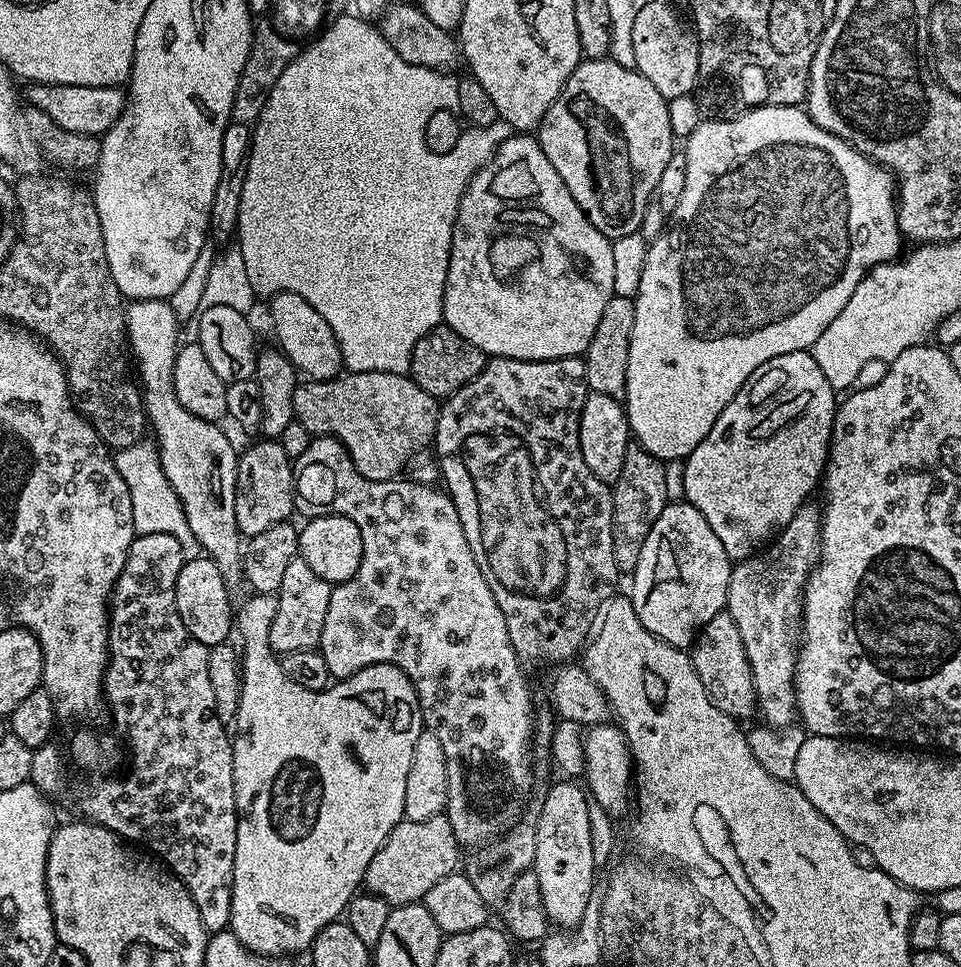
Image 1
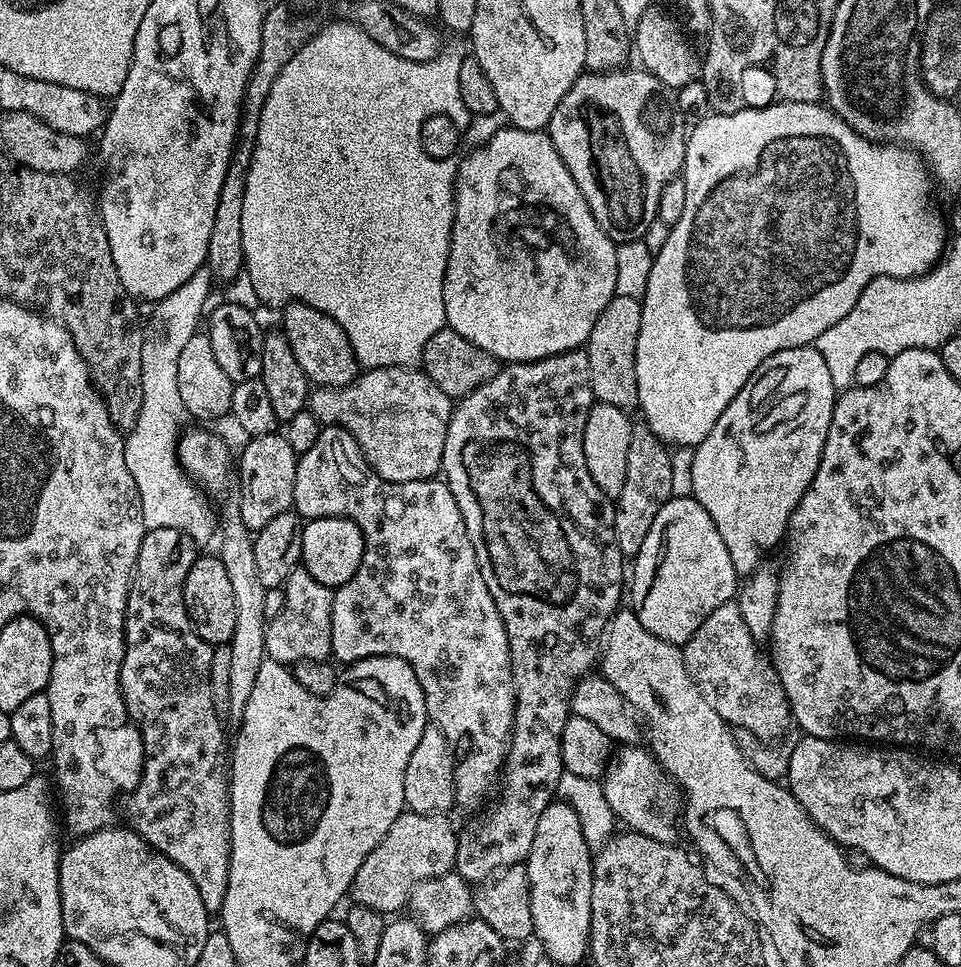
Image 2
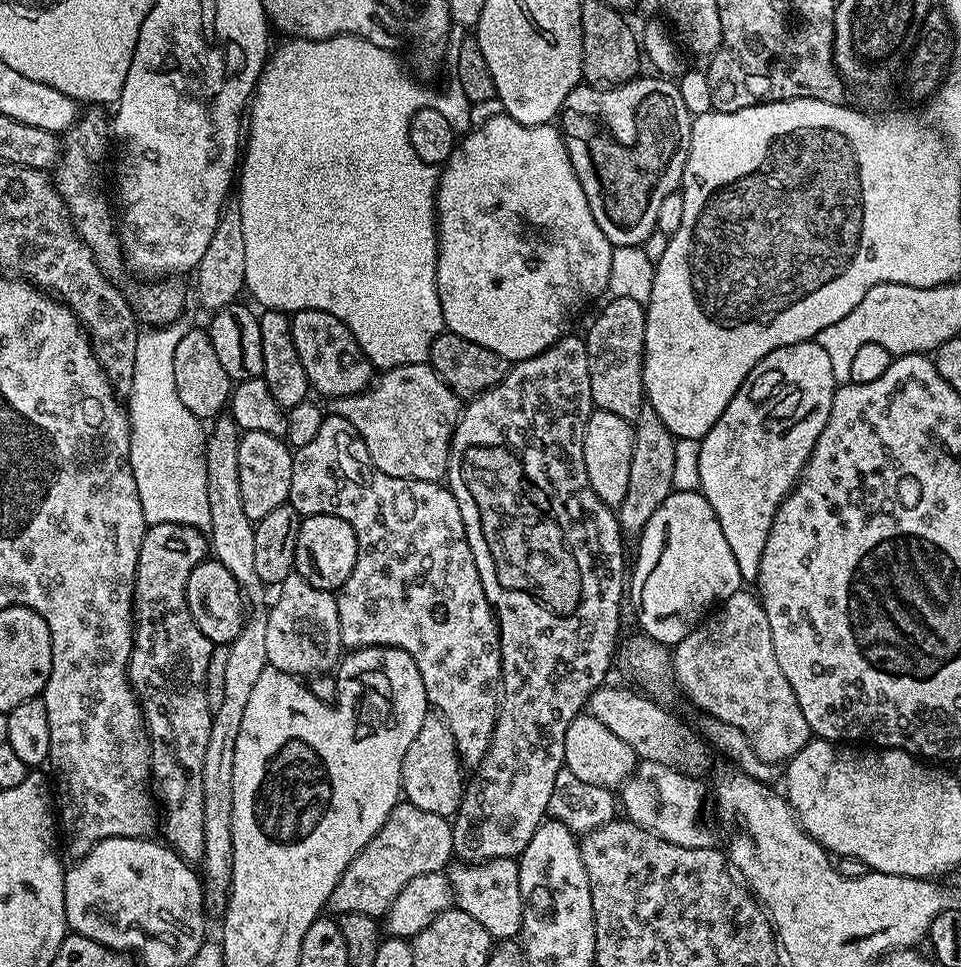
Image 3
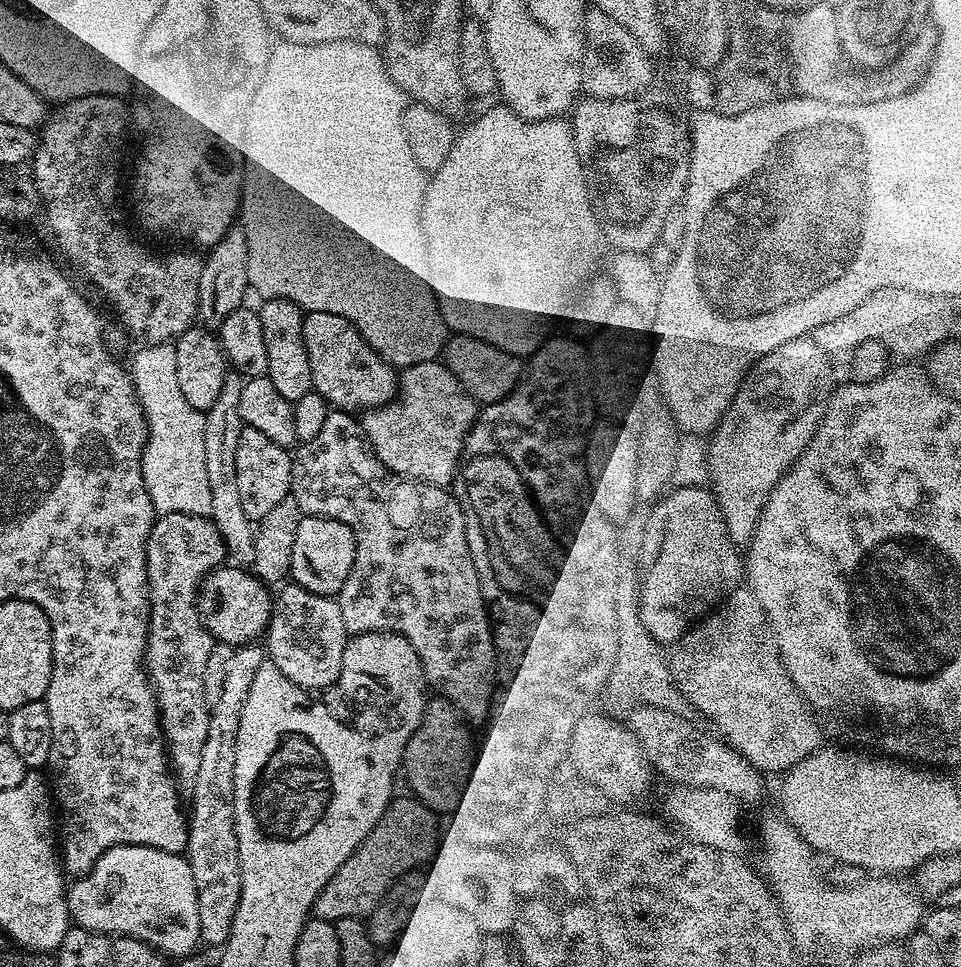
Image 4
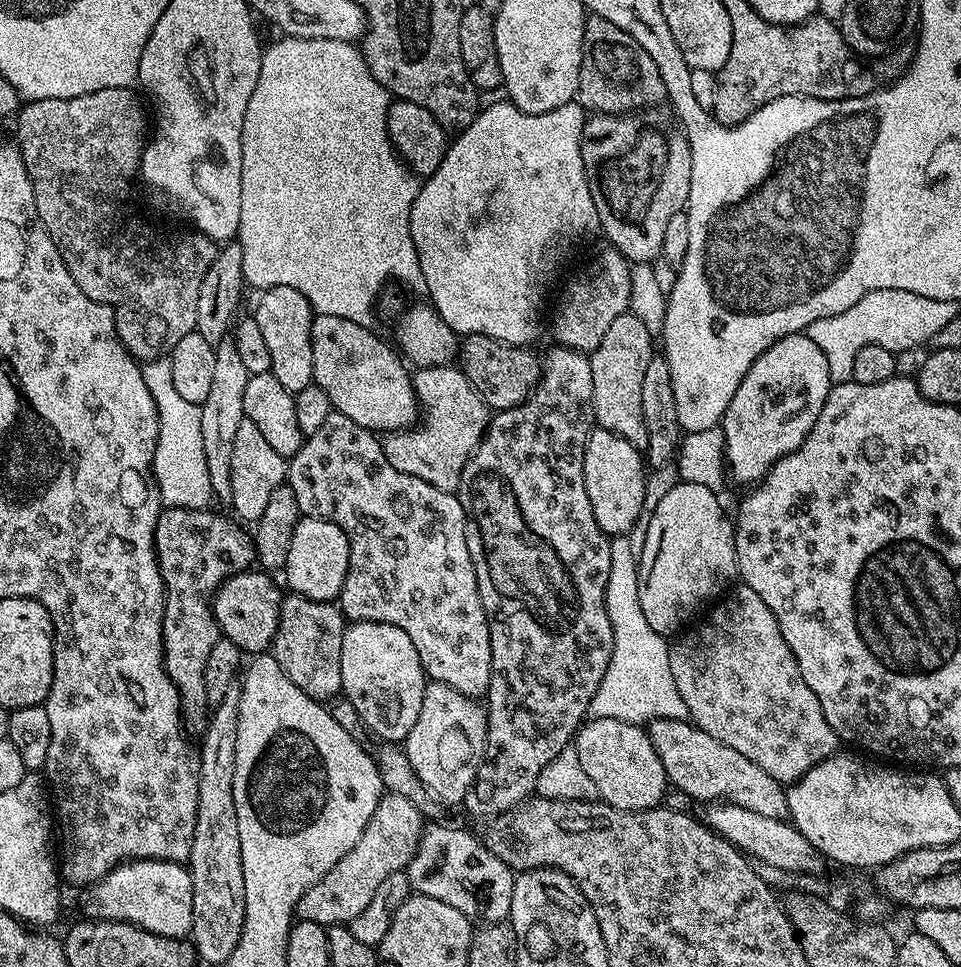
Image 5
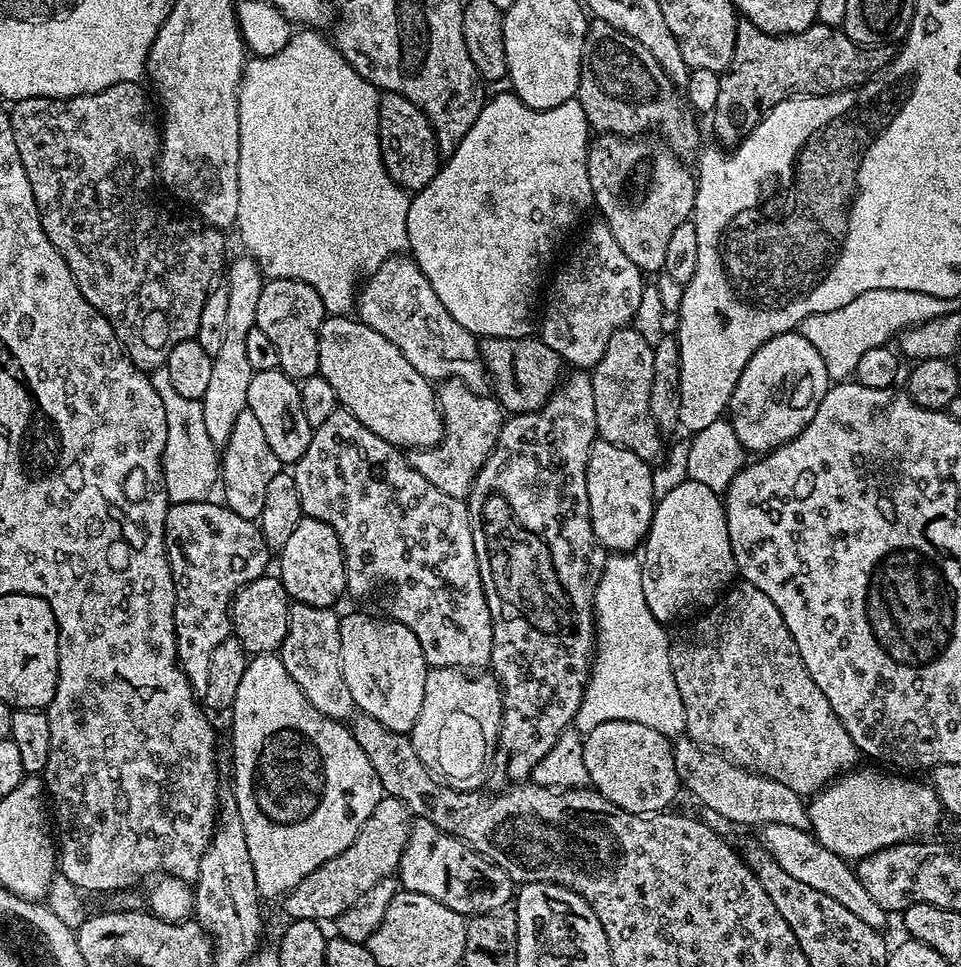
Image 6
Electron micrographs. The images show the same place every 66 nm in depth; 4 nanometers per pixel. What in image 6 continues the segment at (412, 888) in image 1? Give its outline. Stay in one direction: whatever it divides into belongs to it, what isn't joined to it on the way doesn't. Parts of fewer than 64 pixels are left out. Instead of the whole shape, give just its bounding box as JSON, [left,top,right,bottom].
[282,794,413,922]

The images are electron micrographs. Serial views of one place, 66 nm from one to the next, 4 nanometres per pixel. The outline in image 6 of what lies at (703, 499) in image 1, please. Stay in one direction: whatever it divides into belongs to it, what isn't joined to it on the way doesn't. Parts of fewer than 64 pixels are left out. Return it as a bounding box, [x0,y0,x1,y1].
[726,330,830,454]

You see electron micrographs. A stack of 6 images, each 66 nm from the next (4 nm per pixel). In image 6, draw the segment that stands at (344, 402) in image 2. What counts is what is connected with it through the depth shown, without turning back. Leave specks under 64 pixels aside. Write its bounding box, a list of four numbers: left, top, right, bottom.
[406,380,506,500]

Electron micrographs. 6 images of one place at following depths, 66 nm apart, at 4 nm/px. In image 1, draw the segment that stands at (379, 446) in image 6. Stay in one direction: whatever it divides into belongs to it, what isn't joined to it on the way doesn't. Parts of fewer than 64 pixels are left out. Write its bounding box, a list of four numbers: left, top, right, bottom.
[294,436,534,850]

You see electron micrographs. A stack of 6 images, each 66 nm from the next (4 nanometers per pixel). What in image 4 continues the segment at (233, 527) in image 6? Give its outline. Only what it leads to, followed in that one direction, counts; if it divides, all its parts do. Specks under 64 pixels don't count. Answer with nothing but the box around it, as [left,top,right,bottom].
[144,514,225,782]

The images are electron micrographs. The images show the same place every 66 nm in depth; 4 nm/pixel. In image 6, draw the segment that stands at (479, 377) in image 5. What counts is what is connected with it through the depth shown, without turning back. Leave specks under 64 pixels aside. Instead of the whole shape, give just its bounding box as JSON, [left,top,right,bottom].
[479,335,562,413]

